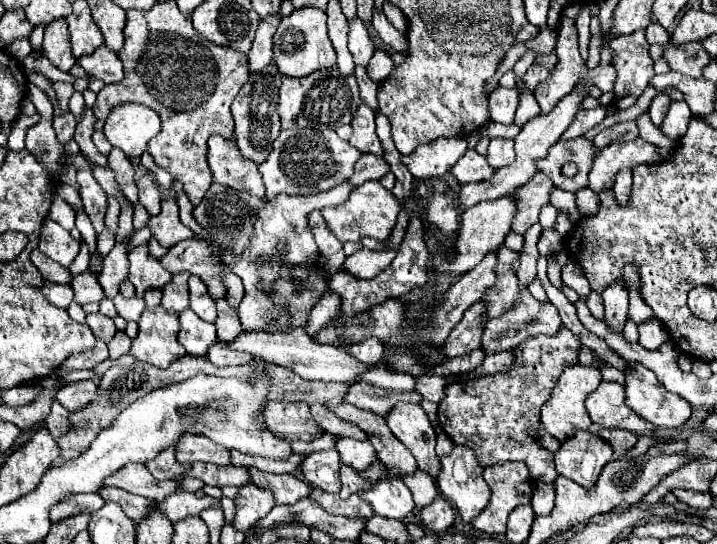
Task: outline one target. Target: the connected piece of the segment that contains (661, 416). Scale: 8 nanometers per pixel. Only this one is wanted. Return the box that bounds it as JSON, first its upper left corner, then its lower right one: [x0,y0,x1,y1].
[625,363,691,429]

